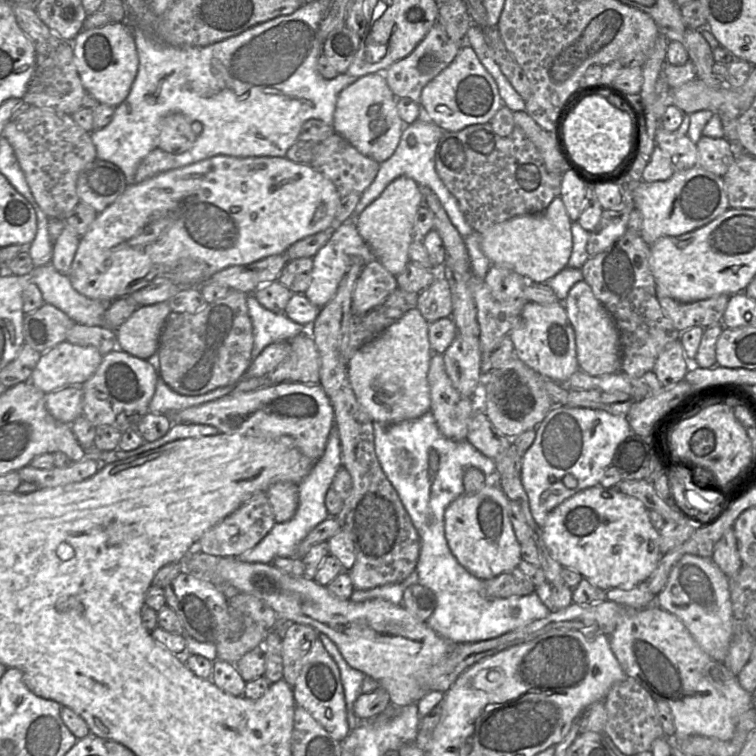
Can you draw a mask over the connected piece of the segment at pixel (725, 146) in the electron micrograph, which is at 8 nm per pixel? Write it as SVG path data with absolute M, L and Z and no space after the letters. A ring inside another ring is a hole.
M702 135L697 144L698 165L723 177L735 161L733 148L725 138L711 138Z

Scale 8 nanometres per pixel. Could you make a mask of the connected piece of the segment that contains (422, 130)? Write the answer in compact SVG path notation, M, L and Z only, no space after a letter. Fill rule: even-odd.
M418 119L415 122L405 125L400 138L400 142L394 154L380 163L379 171L371 185L362 193L360 201L353 212L353 220L363 212L363 210L376 200L385 188L396 178L406 176L413 179L422 189L430 189L438 197L441 205L446 211L450 222L455 227L461 237L466 237L473 232L473 229L466 222L457 200L446 188L435 168L435 154L439 140L444 133L448 132L433 123L431 120Z

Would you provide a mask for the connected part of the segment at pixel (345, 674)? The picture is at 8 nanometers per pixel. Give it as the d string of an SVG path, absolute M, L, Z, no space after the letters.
M319 634L318 637L339 668L347 712L353 711L354 703L362 693L362 684L365 675L346 662L338 647L327 635Z

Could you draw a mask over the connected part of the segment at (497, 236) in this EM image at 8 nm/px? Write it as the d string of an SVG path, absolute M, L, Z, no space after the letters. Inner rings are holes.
M554 198L541 213L515 216L481 234L480 248L491 264L507 268L527 281L545 283L565 267L572 251L571 220L561 198Z

